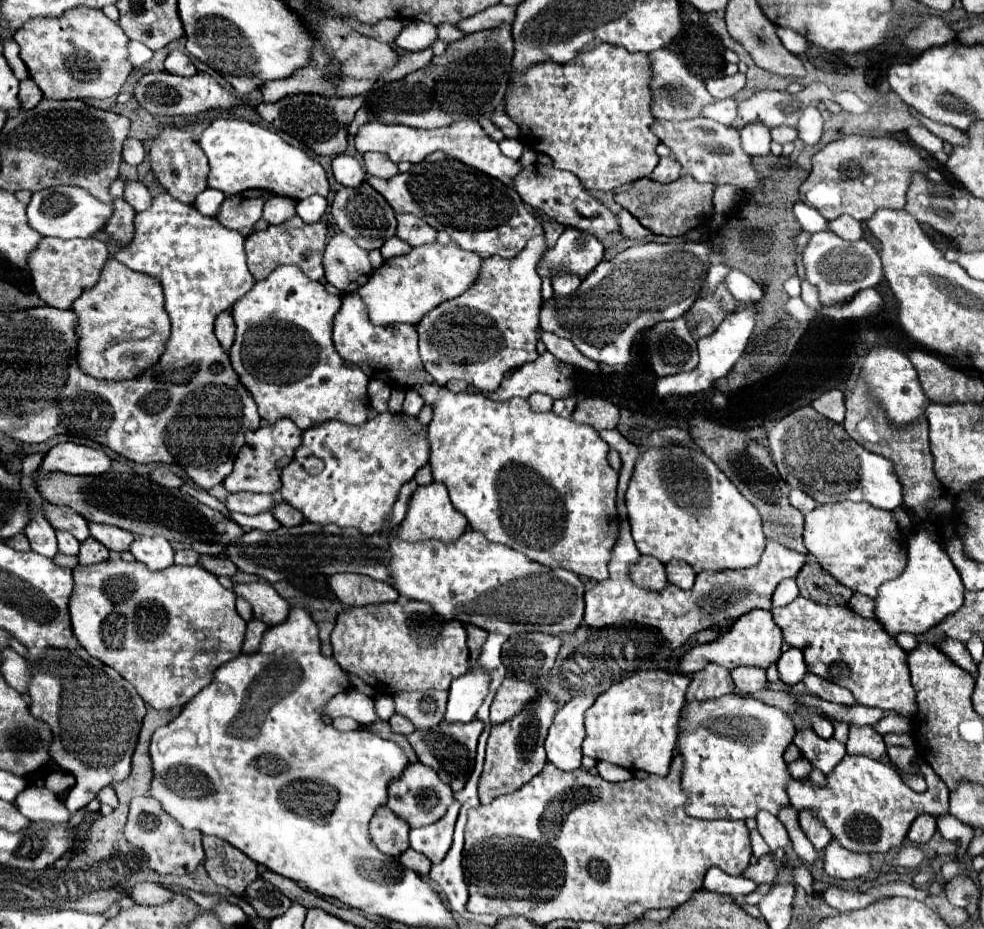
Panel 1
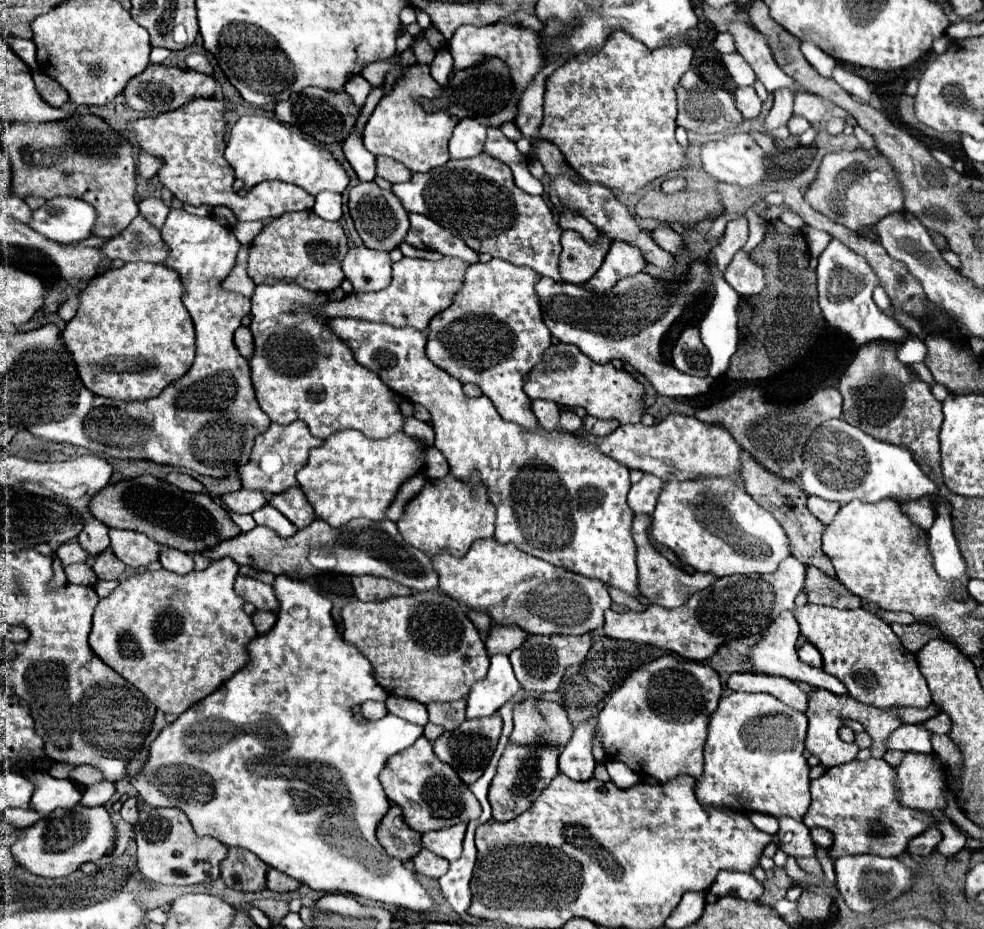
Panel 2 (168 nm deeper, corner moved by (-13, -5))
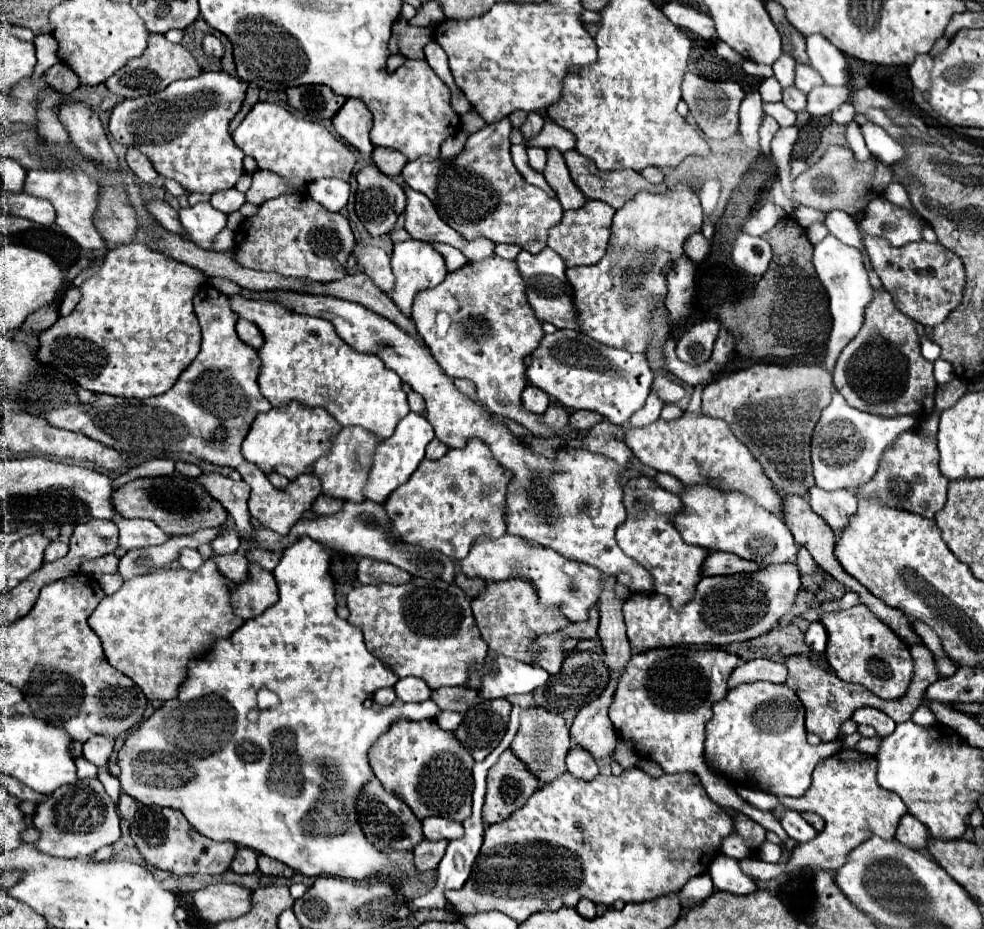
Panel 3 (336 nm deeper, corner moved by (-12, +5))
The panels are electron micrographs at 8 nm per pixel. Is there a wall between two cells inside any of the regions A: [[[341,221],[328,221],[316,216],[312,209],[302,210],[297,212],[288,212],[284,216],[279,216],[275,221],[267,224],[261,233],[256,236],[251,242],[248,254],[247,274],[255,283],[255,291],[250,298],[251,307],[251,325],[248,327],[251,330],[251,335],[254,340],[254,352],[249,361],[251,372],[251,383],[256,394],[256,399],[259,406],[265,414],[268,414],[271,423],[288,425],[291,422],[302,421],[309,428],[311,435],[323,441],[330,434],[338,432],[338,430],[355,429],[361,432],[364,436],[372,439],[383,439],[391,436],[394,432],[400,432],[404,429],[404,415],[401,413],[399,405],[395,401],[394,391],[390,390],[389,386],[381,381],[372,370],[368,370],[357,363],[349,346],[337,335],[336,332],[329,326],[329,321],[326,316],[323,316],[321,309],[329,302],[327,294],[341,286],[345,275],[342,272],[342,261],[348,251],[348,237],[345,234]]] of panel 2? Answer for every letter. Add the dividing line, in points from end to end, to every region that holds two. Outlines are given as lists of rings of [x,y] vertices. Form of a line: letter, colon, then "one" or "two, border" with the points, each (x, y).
A: two, border (256, 285), (288, 278), (326, 295)

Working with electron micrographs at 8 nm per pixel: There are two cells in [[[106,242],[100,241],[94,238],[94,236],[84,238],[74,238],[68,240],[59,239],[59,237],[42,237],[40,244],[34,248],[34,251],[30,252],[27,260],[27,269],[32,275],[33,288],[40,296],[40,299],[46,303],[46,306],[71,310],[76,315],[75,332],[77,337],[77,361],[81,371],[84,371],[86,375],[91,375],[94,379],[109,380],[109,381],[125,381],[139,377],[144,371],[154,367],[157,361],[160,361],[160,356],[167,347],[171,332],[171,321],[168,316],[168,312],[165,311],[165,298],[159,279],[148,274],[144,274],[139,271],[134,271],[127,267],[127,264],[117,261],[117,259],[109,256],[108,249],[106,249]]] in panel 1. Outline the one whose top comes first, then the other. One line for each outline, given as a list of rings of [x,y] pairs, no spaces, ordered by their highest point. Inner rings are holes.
[[[42,237],[40,244],[30,252],[27,269],[32,275],[33,288],[46,303],[46,306],[70,310],[74,300],[78,299],[84,289],[94,287],[100,277],[102,268],[110,258],[106,242],[94,238],[74,238],[68,240],[59,237]]]
[[[110,257],[94,287],[84,289],[70,306],[76,315],[77,361],[81,371],[94,379],[125,381],[139,377],[154,367],[167,347],[171,321],[165,311],[165,298],[159,279],[127,267]]]

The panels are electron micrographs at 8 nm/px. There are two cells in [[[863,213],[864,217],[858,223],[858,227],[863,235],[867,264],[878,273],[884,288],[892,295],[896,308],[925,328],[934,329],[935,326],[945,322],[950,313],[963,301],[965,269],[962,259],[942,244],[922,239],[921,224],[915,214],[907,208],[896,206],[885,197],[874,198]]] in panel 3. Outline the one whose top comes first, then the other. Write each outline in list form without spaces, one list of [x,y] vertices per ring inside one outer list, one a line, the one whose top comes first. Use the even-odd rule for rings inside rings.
[[[885,197],[874,198],[868,203],[864,217],[858,223],[862,234],[887,239],[892,246],[904,246],[910,242],[919,242],[922,239],[921,224],[915,214],[907,208],[896,206]]]
[[[862,235],[867,252],[867,264],[878,273],[884,288],[892,295],[894,305],[900,312],[910,316],[912,320],[919,322],[925,328],[934,329],[935,326],[945,322],[950,313],[960,306],[965,292],[965,269],[962,259],[955,252],[938,242],[931,243],[924,239],[896,247],[892,246],[887,239]]]

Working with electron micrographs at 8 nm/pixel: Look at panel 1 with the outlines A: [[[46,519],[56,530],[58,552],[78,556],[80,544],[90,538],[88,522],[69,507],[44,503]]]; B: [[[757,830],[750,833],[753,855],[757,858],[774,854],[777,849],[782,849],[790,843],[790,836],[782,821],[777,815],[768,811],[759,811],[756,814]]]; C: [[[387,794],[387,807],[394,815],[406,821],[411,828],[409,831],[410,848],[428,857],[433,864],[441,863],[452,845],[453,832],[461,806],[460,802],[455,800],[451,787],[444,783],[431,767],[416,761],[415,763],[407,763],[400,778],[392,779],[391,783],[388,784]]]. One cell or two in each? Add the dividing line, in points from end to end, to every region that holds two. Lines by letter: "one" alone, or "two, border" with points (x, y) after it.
A: two, border (56, 530), (61, 529), (70, 532), (81, 543)
B: two, border (757, 830), (763, 841), (771, 852)
C: two, border (454, 799), (439, 819), (423, 826), (411, 828)

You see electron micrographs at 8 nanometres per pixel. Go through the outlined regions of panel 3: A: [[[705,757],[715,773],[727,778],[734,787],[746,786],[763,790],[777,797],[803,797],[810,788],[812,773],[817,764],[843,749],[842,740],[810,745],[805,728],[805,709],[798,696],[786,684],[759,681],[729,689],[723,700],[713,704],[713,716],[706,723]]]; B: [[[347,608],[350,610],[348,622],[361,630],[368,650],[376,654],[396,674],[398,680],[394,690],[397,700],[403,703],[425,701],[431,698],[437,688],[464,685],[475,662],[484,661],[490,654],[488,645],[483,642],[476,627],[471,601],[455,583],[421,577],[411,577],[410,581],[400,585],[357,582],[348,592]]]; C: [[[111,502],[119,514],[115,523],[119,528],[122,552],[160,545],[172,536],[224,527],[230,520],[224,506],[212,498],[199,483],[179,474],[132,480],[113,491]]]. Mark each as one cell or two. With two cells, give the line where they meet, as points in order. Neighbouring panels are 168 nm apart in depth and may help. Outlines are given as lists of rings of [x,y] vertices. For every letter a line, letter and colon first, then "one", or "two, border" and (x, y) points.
A: one
B: two, border (398, 679), (407, 676), (419, 677), (433, 690)
C: two, border (119, 517), (149, 519), (155, 523), (166, 537)

